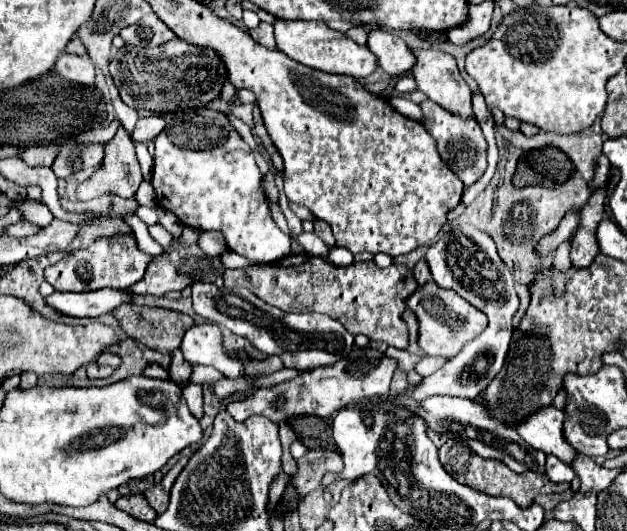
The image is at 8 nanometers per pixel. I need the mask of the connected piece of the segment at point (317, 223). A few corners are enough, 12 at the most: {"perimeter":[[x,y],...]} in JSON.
{"perimeter":[[314,219],[316,233],[328,247],[334,247],[336,241],[328,223]]}

